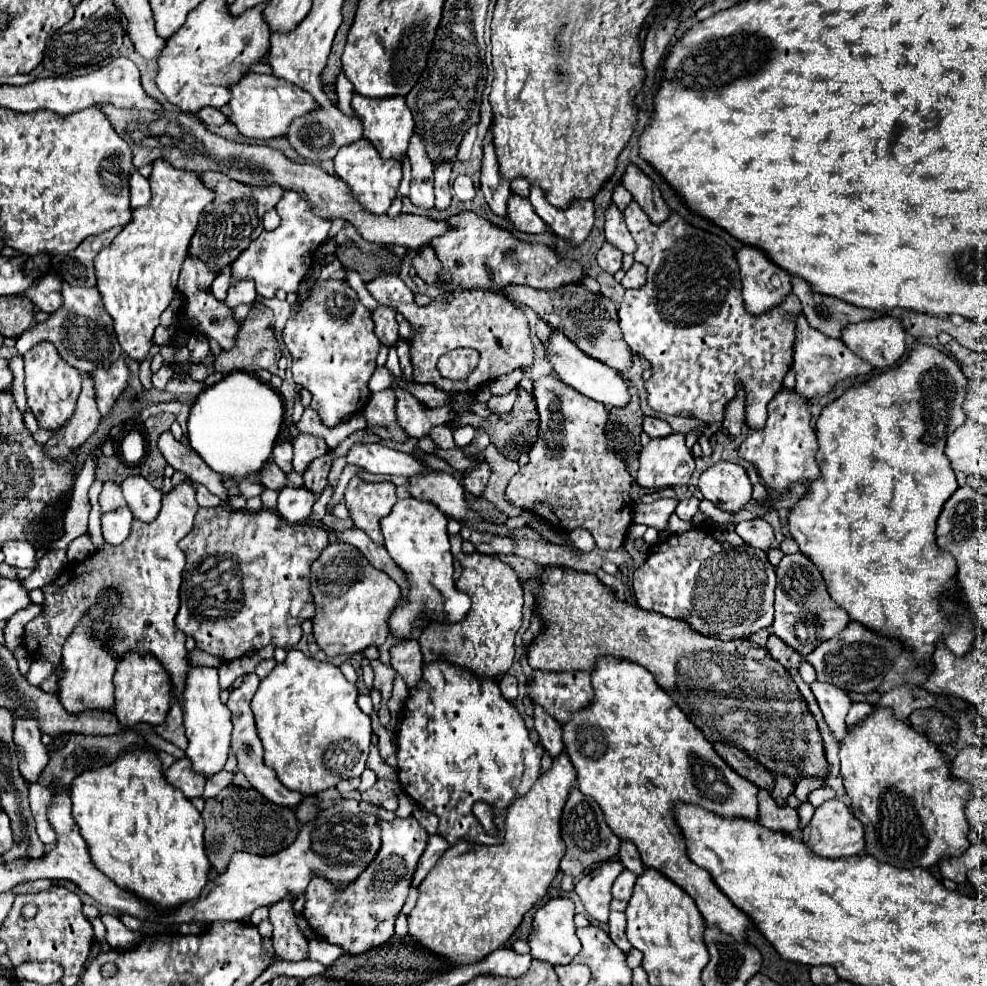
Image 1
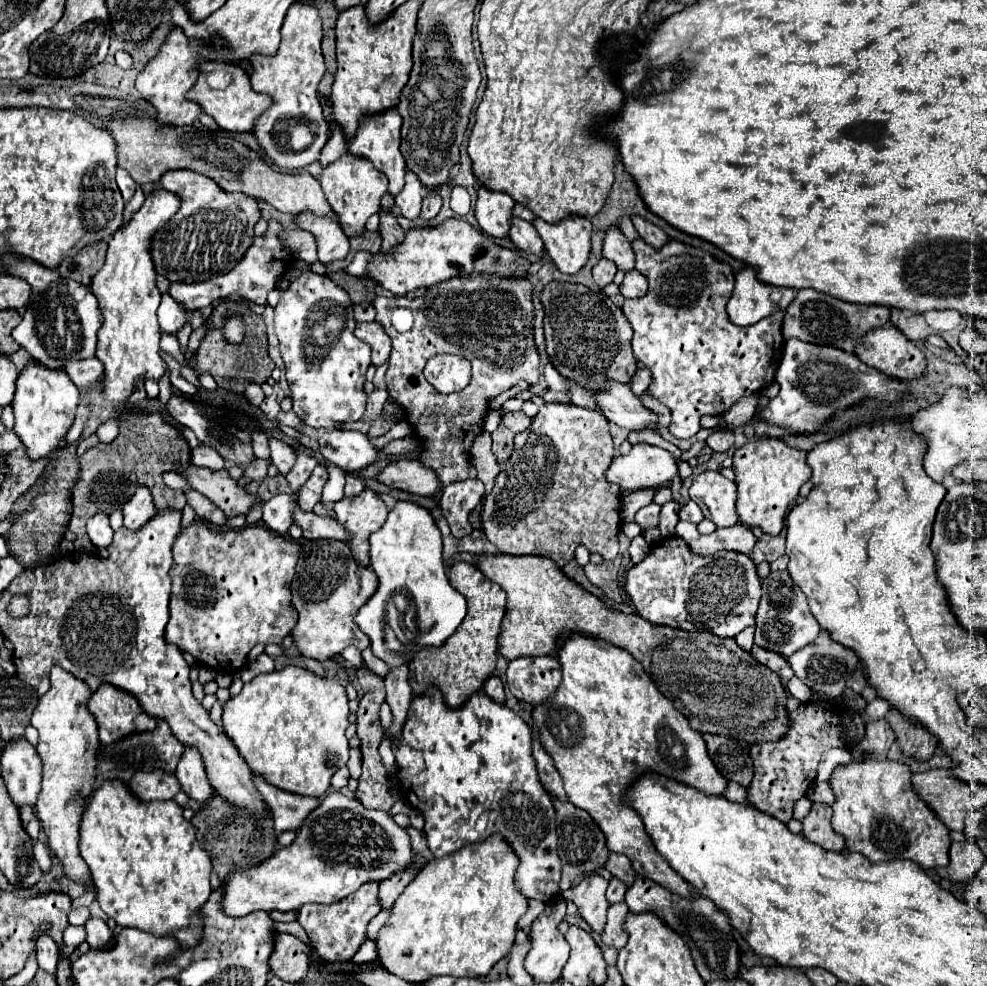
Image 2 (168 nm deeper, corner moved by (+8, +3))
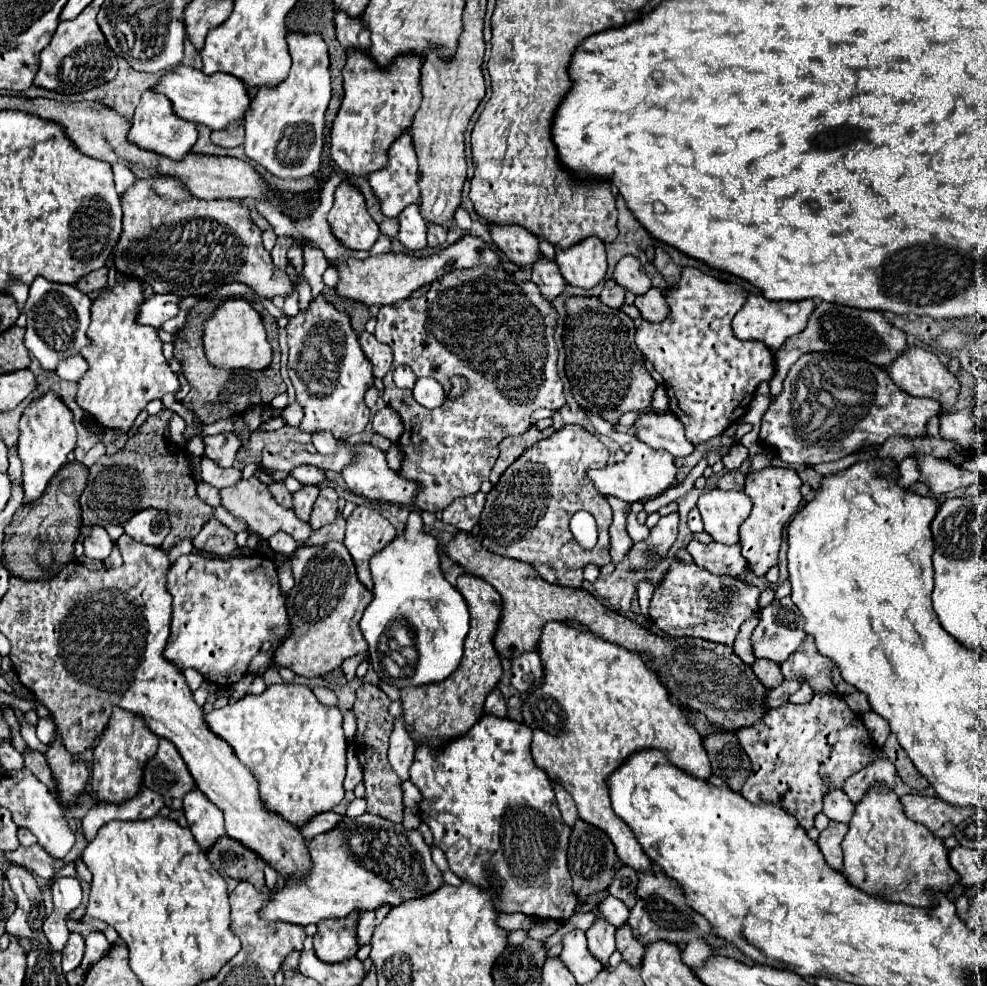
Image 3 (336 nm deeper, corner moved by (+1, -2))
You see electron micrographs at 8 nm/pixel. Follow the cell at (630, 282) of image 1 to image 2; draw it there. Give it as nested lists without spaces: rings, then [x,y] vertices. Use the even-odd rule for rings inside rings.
[[[636,269],[628,271],[624,277],[624,283],[620,285],[620,293],[624,299],[638,299],[648,293],[648,281],[644,275],[640,275]]]

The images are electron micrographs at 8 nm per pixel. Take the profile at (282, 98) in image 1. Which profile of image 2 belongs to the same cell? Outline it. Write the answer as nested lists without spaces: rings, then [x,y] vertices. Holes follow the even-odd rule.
[[[202,61],[198,65],[198,79],[194,87],[188,91],[188,101],[198,103],[202,111],[218,123],[220,129],[234,133],[252,131],[254,121],[260,117],[264,107],[270,107],[272,103],[268,95],[252,91],[248,75],[238,65],[222,63],[222,61]]]

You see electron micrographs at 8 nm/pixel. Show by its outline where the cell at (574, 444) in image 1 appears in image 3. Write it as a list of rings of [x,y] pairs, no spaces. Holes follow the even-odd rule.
[[[567,424],[561,430],[555,430],[549,438],[539,440],[535,446],[527,448],[499,478],[499,482],[487,494],[487,502],[481,514],[481,534],[483,546],[499,556],[521,560],[531,564],[547,582],[561,584],[561,586],[575,586],[579,588],[583,582],[583,568],[587,564],[609,564],[609,526],[613,522],[613,510],[607,502],[607,496],[601,496],[587,476],[587,468],[603,468],[607,466],[609,450],[599,442],[595,434],[585,430],[579,424]],[[587,510],[595,516],[599,526],[599,542],[593,550],[583,550],[569,530],[569,520],[575,512]]]

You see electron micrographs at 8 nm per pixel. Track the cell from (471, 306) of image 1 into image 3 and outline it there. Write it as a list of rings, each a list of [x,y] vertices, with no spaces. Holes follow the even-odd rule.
[[[497,268],[451,272],[445,276],[445,290],[433,284],[431,290],[417,300],[407,298],[397,304],[381,306],[377,314],[375,338],[393,348],[393,368],[405,364],[417,378],[431,376],[439,382],[445,382],[451,374],[461,374],[473,384],[469,394],[455,400],[445,400],[441,406],[429,410],[415,402],[411,390],[401,390],[393,384],[393,372],[383,378],[383,400],[401,416],[405,424],[405,432],[399,438],[405,460],[399,472],[411,480],[419,480],[423,486],[415,498],[415,506],[427,512],[439,512],[445,510],[455,498],[475,494],[481,482],[489,478],[489,472],[499,456],[499,442],[507,436],[519,436],[531,428],[529,416],[533,410],[561,408],[565,404],[563,384],[557,376],[557,348],[553,342],[555,322],[557,312],[553,304],[543,298],[535,282],[517,280],[513,274]]]

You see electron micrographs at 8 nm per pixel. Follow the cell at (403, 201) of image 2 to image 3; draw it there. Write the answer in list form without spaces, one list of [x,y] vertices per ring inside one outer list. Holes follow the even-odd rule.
[[[409,204],[401,214],[399,214],[401,230],[399,230],[399,240],[405,244],[409,250],[419,250],[427,244],[427,222],[423,220],[419,212],[419,204]]]

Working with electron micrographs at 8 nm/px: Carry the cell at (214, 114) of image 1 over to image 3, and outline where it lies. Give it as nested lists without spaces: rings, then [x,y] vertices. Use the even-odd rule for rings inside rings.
[[[233,124],[231,128],[225,128],[225,130],[213,130],[211,140],[223,148],[235,148],[243,144],[243,126]]]

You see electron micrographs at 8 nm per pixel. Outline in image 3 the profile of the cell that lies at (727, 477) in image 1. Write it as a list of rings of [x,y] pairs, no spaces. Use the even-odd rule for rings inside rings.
[[[721,488],[707,490],[697,500],[705,532],[721,544],[735,544],[739,540],[739,524],[749,516],[751,506],[751,498],[745,492]]]

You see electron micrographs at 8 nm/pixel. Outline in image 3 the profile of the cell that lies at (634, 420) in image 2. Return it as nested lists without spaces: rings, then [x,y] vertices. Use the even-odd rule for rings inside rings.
[[[645,412],[639,414],[633,428],[637,430],[637,440],[645,442],[651,448],[663,448],[677,456],[689,456],[693,452],[691,442],[687,442],[683,434],[683,424],[673,412],[657,414],[657,412]]]

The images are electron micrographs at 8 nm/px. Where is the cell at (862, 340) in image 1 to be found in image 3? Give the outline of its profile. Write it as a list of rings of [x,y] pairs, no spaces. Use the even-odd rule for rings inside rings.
[[[911,344],[901,356],[895,358],[885,370],[887,370],[887,374],[891,376],[891,380],[895,380],[895,384],[897,384],[903,392],[907,392],[907,394],[911,394],[911,396],[925,396],[925,398],[935,398],[935,400],[939,400],[939,402],[941,402],[941,414],[947,414],[947,412],[951,410],[953,402],[957,400],[959,384],[957,384],[955,376],[941,364],[941,360],[939,360],[933,352],[929,352],[929,350],[921,348],[921,346]]]

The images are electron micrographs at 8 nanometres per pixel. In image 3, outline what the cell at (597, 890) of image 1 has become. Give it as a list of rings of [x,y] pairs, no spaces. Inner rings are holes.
[[[595,906],[591,912],[595,914],[595,922],[587,930],[589,950],[607,966],[609,956],[615,952],[615,926],[605,920],[605,916],[599,912],[599,906]]]

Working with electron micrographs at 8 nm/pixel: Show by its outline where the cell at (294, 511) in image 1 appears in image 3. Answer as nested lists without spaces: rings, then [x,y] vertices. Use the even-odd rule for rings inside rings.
[[[277,532],[269,538],[269,546],[275,550],[275,552],[281,552],[281,554],[291,554],[295,548],[297,548],[297,542],[287,534],[287,532]]]

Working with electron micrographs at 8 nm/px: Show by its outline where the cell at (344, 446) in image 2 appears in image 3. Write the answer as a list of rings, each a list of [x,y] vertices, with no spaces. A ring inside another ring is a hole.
[[[315,432],[313,434],[313,446],[317,448],[319,454],[323,456],[333,456],[339,450],[339,440],[331,432]]]

